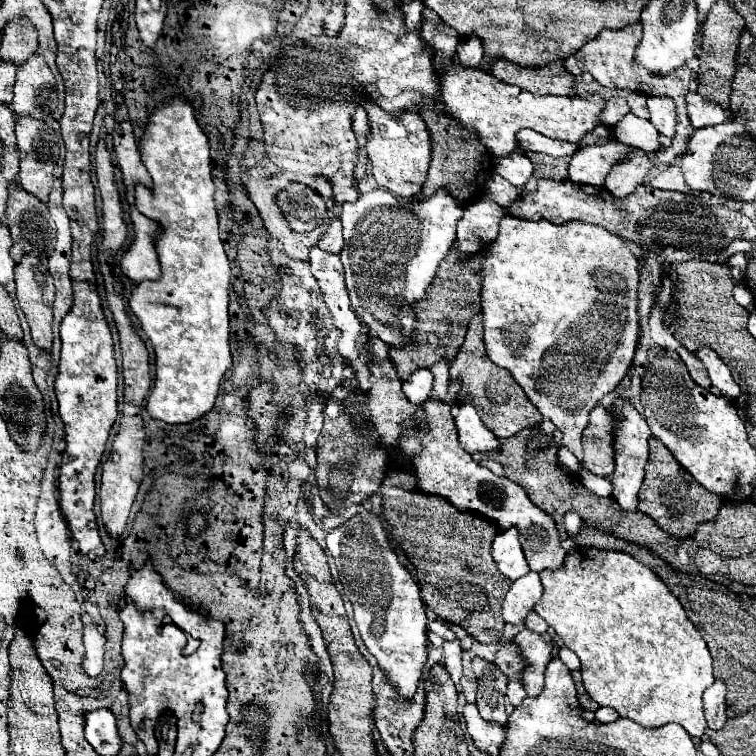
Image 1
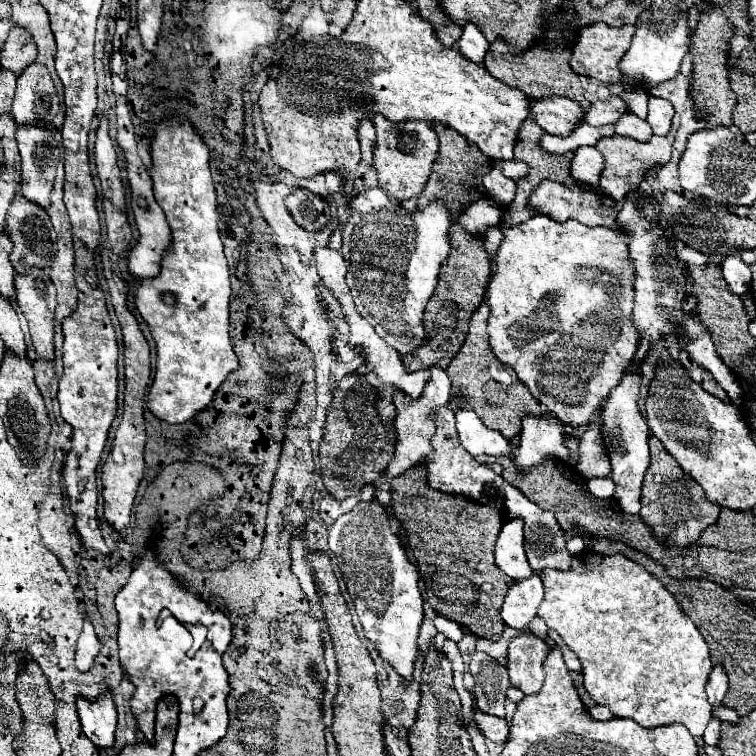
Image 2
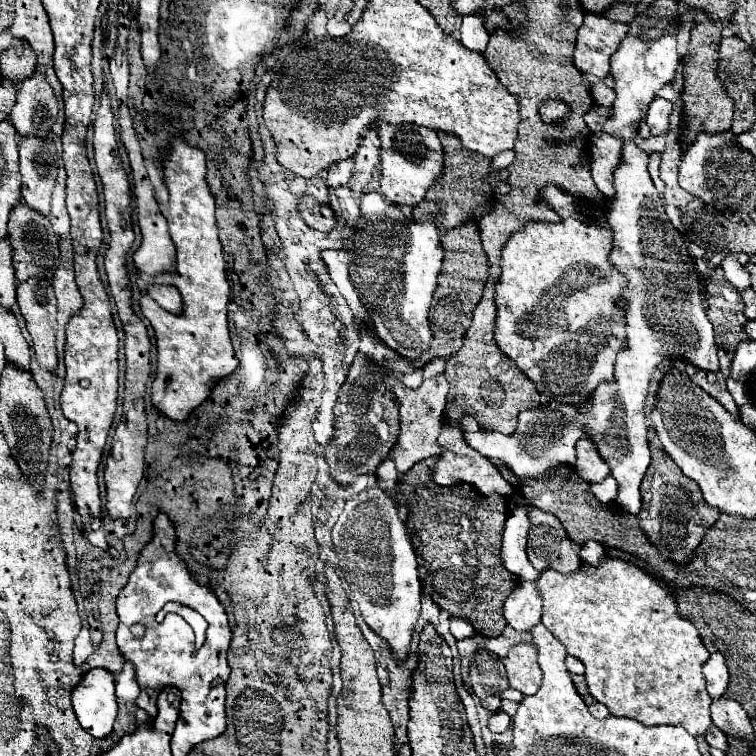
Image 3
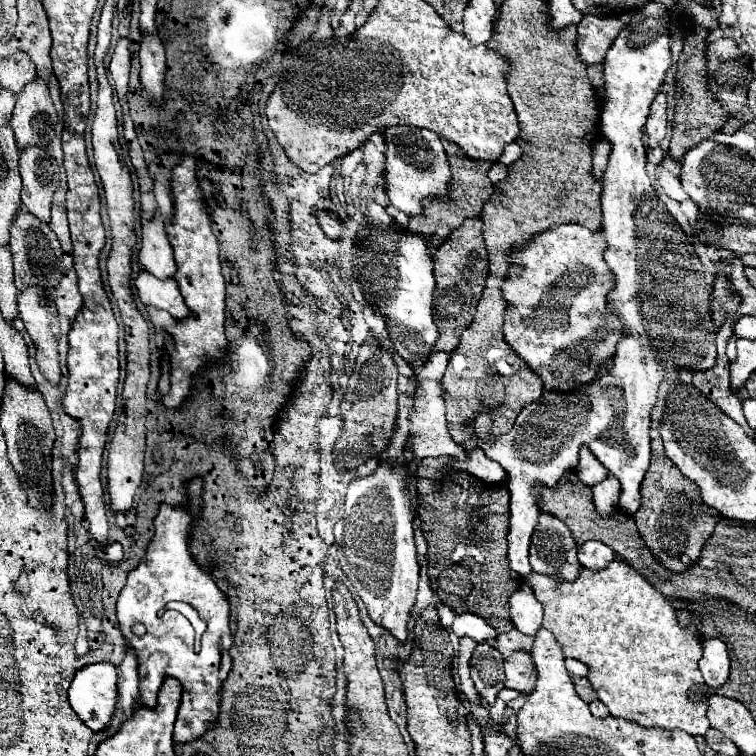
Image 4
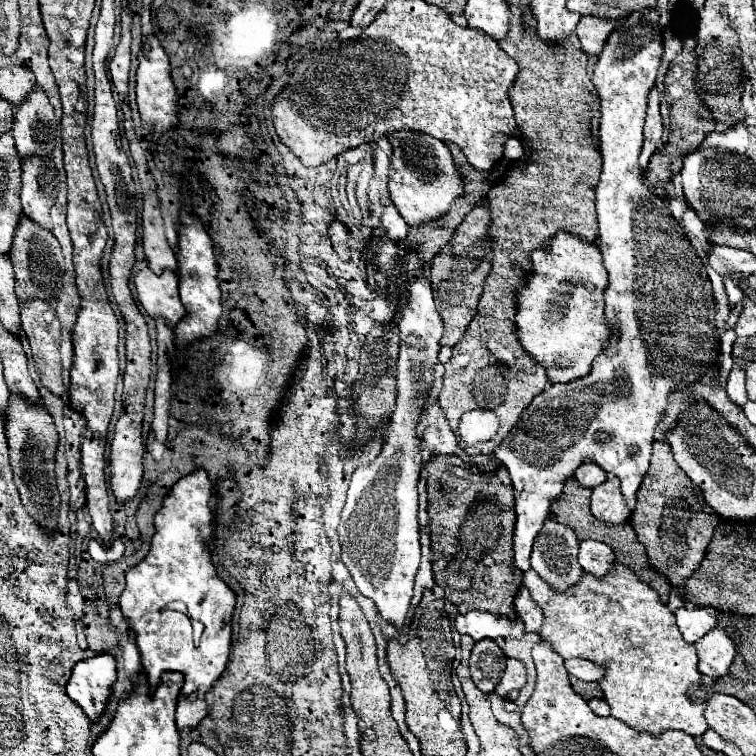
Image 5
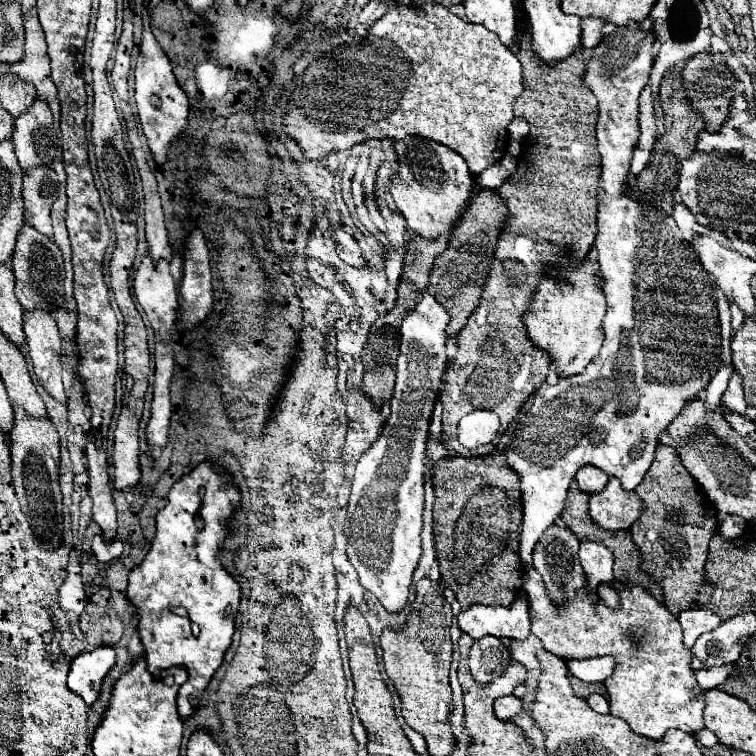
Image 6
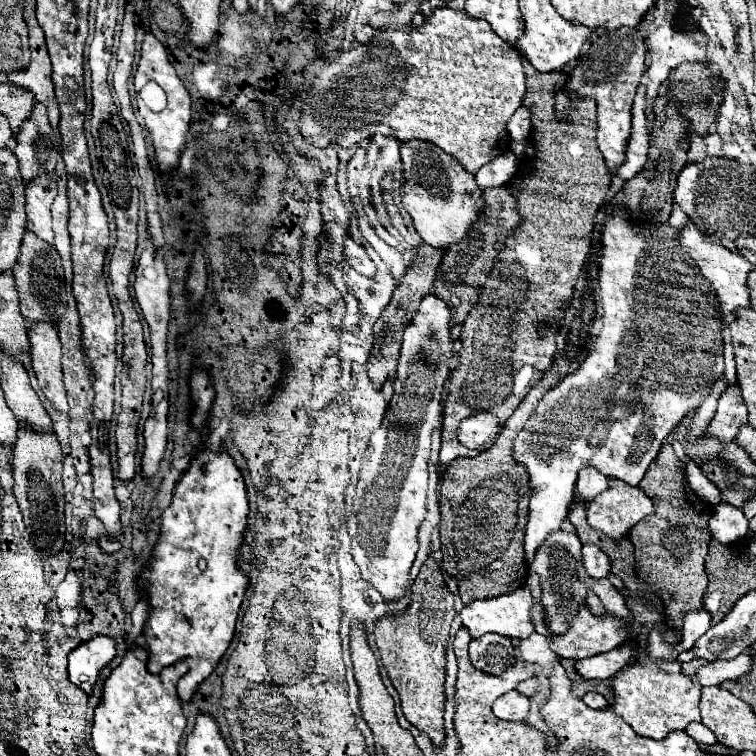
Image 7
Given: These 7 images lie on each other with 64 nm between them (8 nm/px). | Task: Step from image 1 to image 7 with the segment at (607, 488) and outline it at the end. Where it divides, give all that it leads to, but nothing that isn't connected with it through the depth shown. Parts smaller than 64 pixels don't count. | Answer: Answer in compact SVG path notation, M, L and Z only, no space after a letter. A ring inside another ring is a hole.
M612 480L610 488L586 504L588 524L614 540L620 540L634 524L648 516L654 506L638 486Z

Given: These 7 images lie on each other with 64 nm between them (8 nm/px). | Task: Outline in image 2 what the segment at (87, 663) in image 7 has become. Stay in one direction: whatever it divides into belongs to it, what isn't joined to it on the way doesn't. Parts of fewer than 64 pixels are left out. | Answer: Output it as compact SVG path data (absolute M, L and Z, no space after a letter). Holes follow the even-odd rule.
M112 694L98 698L96 702L88 702L78 698L78 716L82 722L84 734L98 748L112 748L116 744L116 708L112 702Z

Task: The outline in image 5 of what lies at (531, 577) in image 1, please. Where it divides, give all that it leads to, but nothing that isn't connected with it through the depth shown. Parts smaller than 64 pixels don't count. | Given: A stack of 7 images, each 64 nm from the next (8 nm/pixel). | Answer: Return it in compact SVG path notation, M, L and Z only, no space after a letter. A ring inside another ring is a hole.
M522 586L514 596L514 612L522 618L526 632L538 634L538 628L542 626L542 608L530 598L530 592L526 586Z

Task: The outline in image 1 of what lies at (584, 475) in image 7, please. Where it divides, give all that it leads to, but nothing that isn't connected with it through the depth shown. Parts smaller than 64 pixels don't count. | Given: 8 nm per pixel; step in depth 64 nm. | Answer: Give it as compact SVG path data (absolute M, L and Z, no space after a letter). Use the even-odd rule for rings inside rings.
M598 402L590 412L590 422L582 432L582 448L582 468L606 478L614 472L614 412L610 406Z

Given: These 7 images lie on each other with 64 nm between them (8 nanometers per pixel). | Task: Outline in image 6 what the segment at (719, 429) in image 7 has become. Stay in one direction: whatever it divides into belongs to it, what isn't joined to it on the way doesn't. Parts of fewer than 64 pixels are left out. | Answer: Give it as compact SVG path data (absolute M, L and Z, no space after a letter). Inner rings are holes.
M738 372L732 374L728 388L722 396L722 406L744 414L746 412L746 400L744 400L744 392L742 392L742 376L738 376Z

